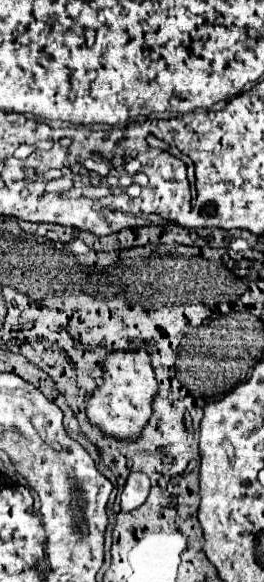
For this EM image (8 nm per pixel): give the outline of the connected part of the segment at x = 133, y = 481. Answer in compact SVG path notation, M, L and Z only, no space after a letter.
M131 472L120 496L122 510L134 510L149 495L151 482L143 472Z

